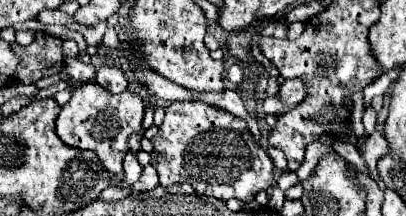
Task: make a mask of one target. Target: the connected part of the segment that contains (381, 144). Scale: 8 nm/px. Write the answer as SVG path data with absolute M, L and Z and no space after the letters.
M379 130L373 132L373 134L367 138L363 146L359 148L359 154L361 154L361 158L365 160L365 166L367 166L367 170L369 170L369 176L371 176L384 191L386 186L379 178L377 170L379 158L383 158L383 156L389 154L389 146L387 146L387 140L383 138L383 134L381 134Z

